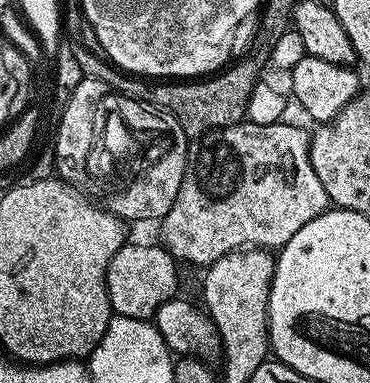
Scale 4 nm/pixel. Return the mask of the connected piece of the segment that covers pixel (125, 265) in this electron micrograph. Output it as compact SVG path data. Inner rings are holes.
M125 243L107 266L105 285L110 309L116 315L127 318L149 320L156 317L158 310L178 295L177 268L179 269L178 261L160 243Z

